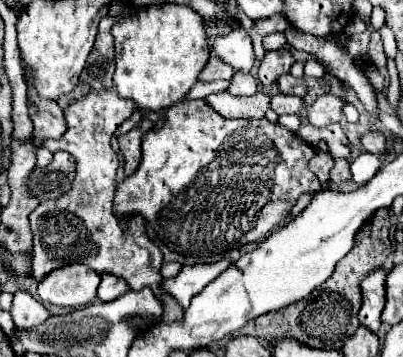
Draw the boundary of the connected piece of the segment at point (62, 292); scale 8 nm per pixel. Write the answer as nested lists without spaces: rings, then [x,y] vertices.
[[[82,263],[66,265],[50,271],[38,283],[38,297],[58,307],[84,307],[96,299],[100,273]]]

